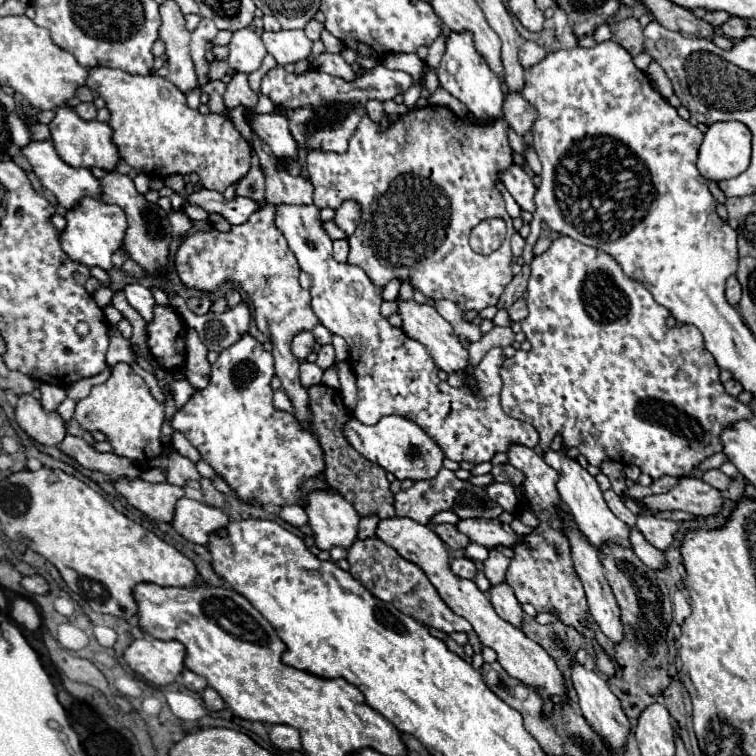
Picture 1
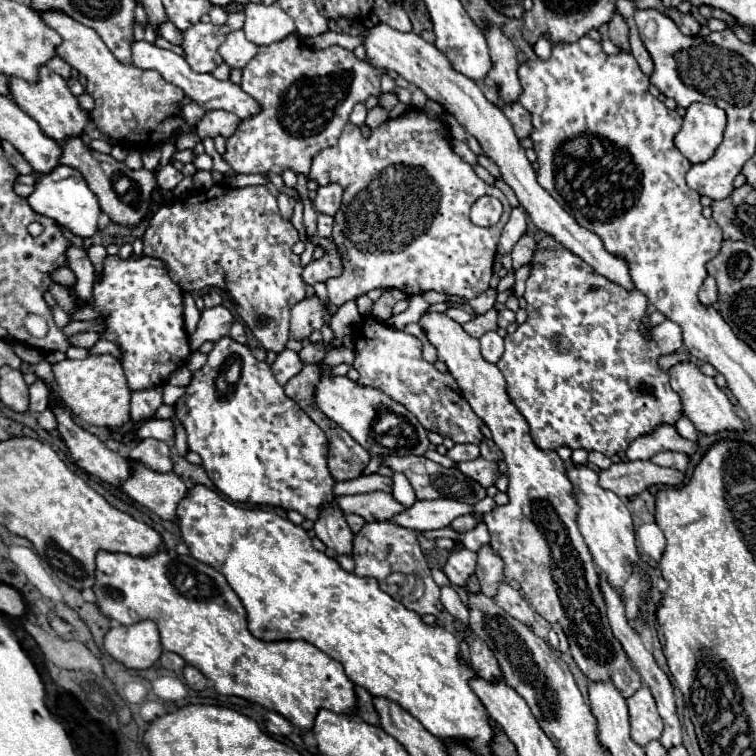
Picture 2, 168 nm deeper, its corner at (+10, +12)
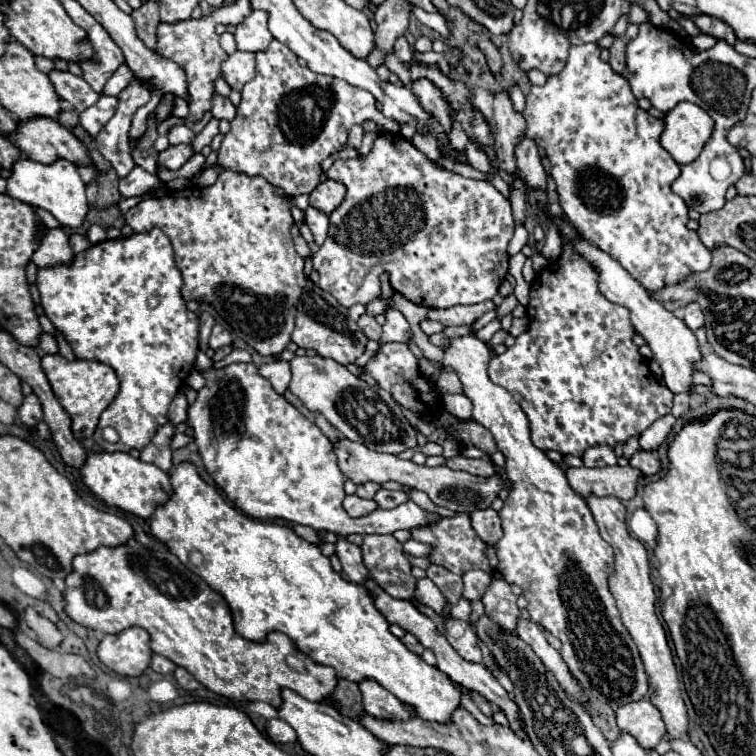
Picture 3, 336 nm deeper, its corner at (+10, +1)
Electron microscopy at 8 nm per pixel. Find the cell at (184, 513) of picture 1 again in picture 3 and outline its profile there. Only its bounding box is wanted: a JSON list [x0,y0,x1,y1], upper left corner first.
[79,451,169,519]

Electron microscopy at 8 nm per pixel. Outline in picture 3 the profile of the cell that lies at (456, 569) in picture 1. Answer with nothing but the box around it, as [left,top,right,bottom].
[463,571,491,601]

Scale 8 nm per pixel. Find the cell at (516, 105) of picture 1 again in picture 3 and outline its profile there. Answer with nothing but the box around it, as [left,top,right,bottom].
[517,139,547,191]

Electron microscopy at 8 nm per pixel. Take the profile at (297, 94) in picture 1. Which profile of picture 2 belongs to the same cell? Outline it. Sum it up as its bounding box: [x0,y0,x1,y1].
[223,34,385,174]

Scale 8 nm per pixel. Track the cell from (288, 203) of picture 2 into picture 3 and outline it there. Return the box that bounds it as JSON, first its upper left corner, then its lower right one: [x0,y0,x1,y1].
[291,225,311,259]

